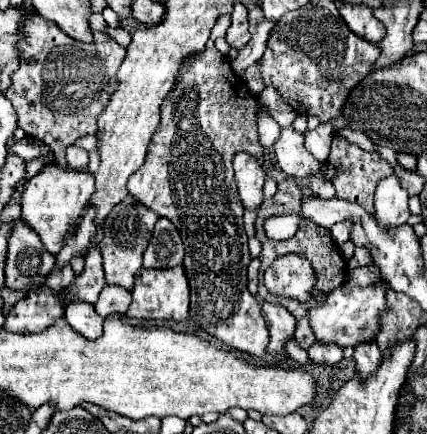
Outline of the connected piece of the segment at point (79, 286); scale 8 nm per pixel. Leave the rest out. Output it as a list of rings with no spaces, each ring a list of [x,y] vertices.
[[[90,248],[90,252],[86,254],[86,266],[84,266],[82,274],[78,274],[74,278],[74,282],[68,286],[70,302],[82,300],[88,304],[96,304],[102,286],[106,286],[104,270],[102,270],[102,256],[100,256],[98,248]]]

